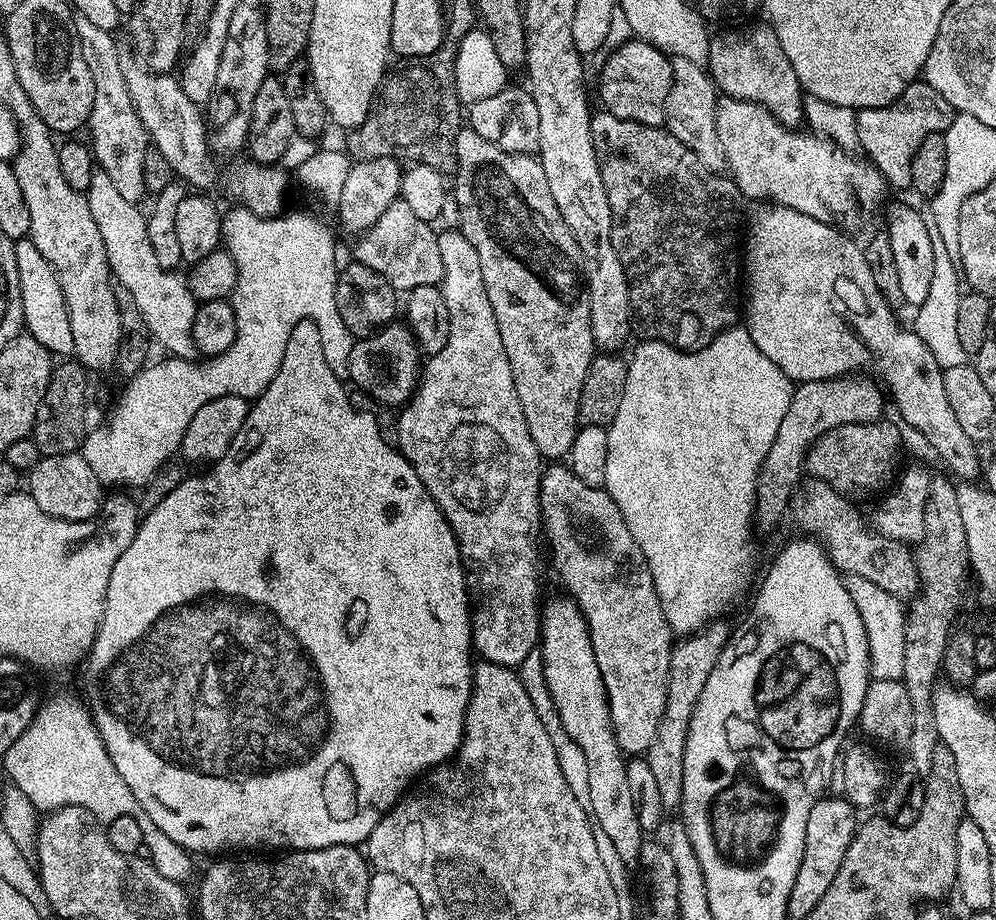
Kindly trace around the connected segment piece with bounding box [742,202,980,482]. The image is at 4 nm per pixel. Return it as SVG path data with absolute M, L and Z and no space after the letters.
M756 202L751 207L752 213L749 216L747 213L746 216L746 239L742 244L742 268L746 273L746 303L742 308L742 320L747 327L750 338L754 342L754 346L758 346L758 350L762 350L762 354L766 354L766 358L770 358L770 362L774 362L774 366L778 366L781 374L787 379L789 376L792 382L833 380L839 376L863 373L865 371L863 368L873 368L874 371L880 372L881 377L879 376L879 379L881 381L888 380L886 392L890 397L891 403L893 400L896 403L897 410L900 411L901 418L899 417L899 419L905 425L908 423L914 431L921 432L924 435L925 442L936 451L937 458L949 468L947 471L957 481L975 481L978 476L976 459L980 456L980 452L976 448L979 447L977 441L972 440L970 434L966 434L966 430L962 430L962 425L958 423L958 418L954 418L954 410L950 410L950 401L946 398L944 369L940 367L939 362L934 358L934 354L930 354L926 342L922 342L922 338L918 338L918 334L911 327L903 328L896 321L896 316L892 313L895 312L893 305L889 304L886 297L882 294L882 290L878 290L878 282L874 282L874 274L871 266L866 262L863 247L859 243L856 245L848 237L851 235L845 234L839 227L826 222L818 222L818 218L810 218L810 214L798 214L798 210L790 210L786 206L771 202Z

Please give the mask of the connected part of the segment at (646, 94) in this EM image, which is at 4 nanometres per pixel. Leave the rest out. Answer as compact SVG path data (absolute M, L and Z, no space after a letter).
M628 38L608 56L600 72L600 100L603 111L618 118L637 120L646 126L661 127L668 115L672 85L672 61L667 52L639 38Z

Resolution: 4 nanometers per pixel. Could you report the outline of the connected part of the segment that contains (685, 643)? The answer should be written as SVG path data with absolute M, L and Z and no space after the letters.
M717 618L691 636L677 639L672 645L670 670L666 682L666 708L662 710L662 722L658 722L658 734L654 734L654 742L650 742L646 753L650 770L658 782L658 794L662 798L662 806L666 810L676 810L680 806L682 758L686 754L690 718L694 718L694 706L698 706L698 698L702 698L706 678L710 678L714 662L718 662L722 650L728 645L730 628L727 628L724 622L723 619Z

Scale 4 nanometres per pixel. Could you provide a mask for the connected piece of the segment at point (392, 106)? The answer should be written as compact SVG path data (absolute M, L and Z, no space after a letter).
M442 46L434 54L415 57L405 68L389 71L380 83L380 89L372 99L372 109L358 128L347 133L346 151L353 161L394 156L401 162L419 162L433 167L441 174L452 174L456 170L456 135L462 127L462 105L456 93L451 47Z

